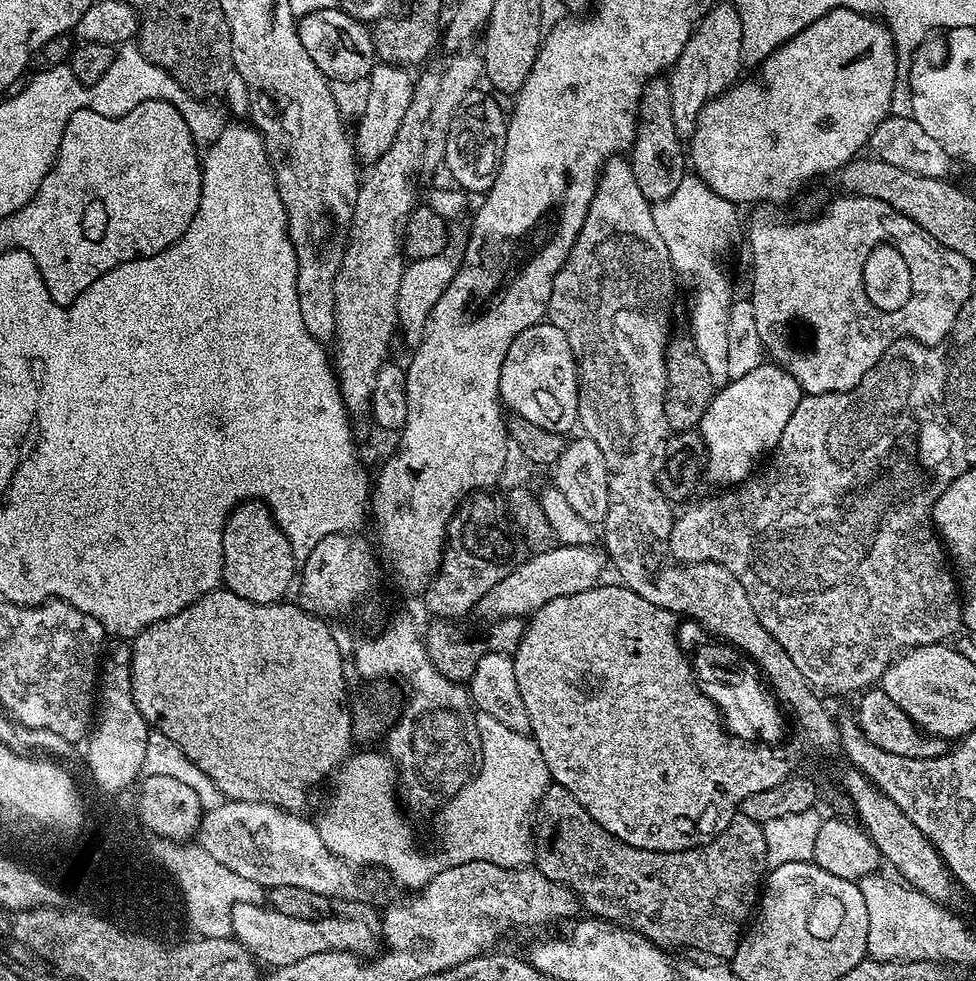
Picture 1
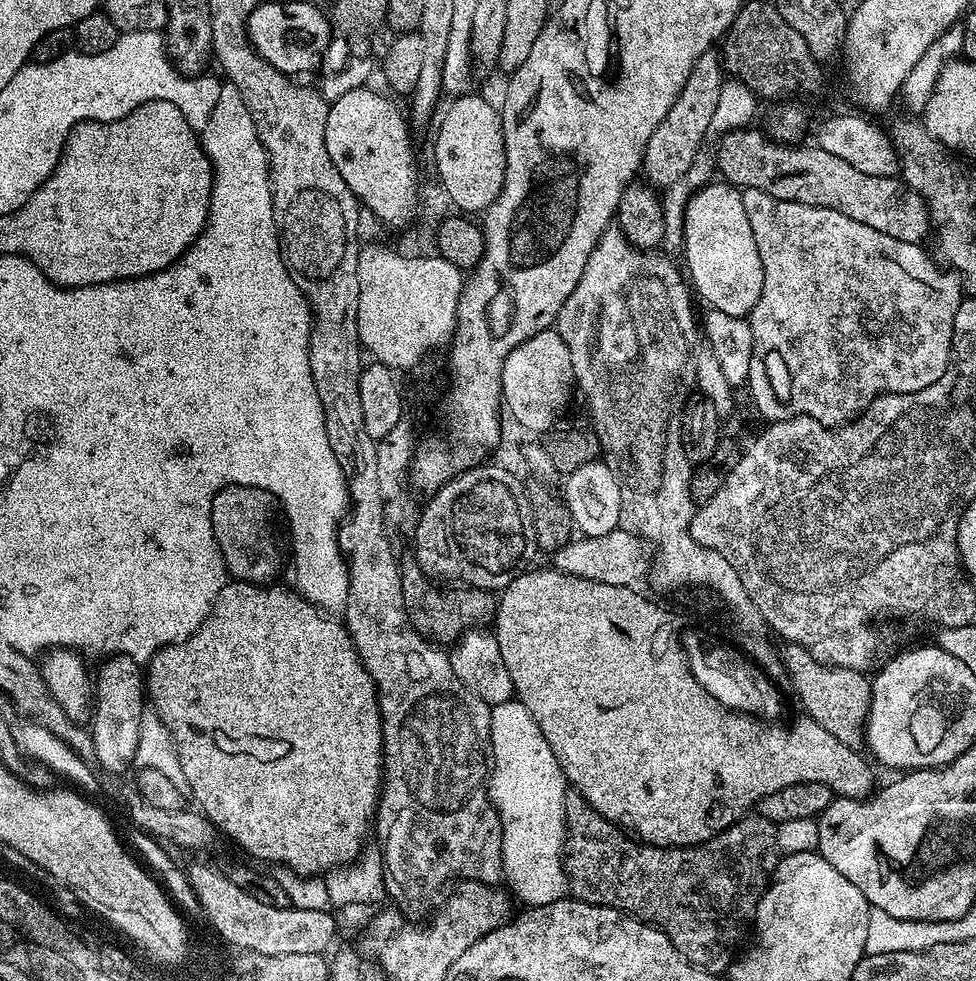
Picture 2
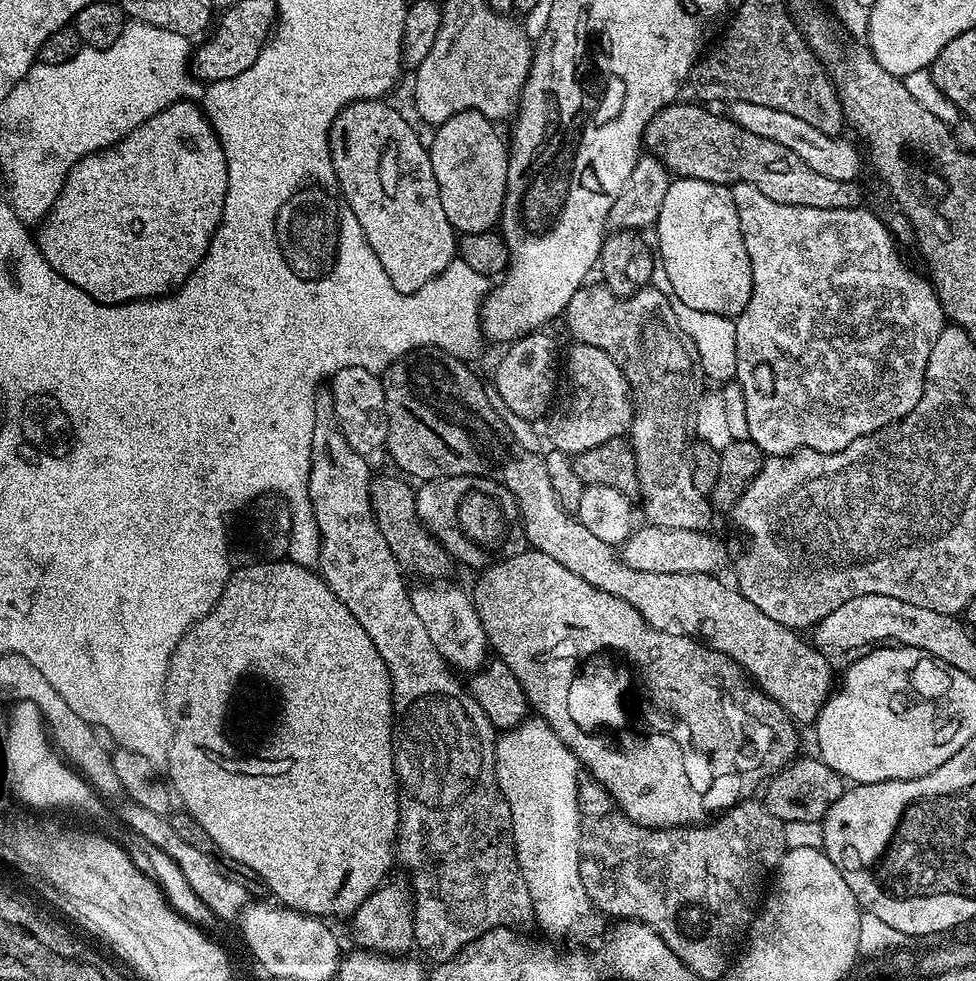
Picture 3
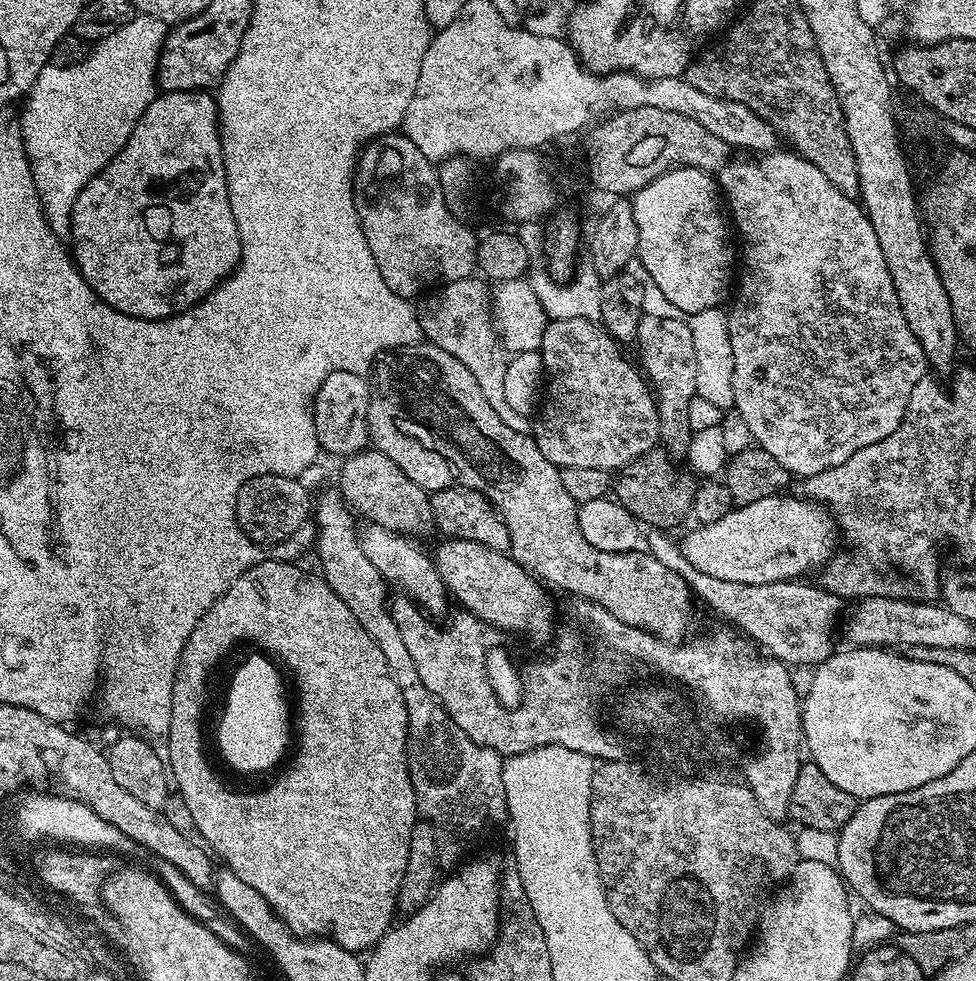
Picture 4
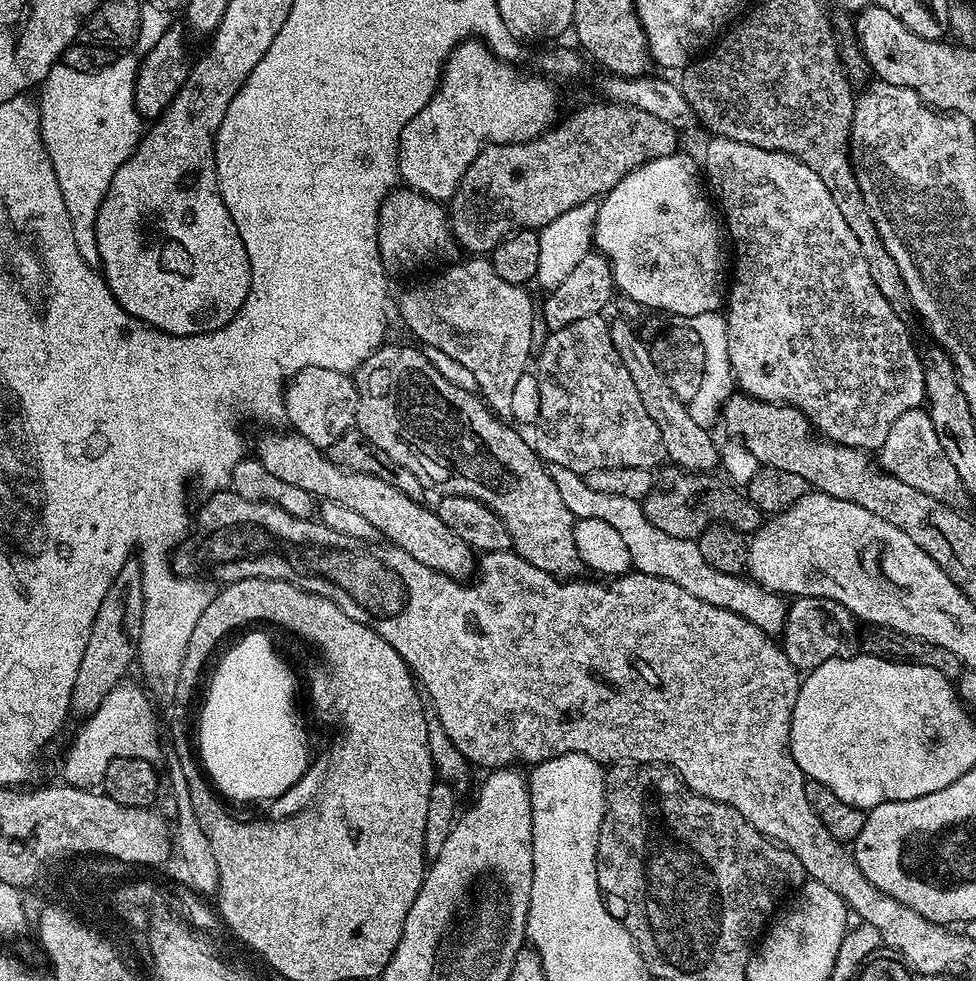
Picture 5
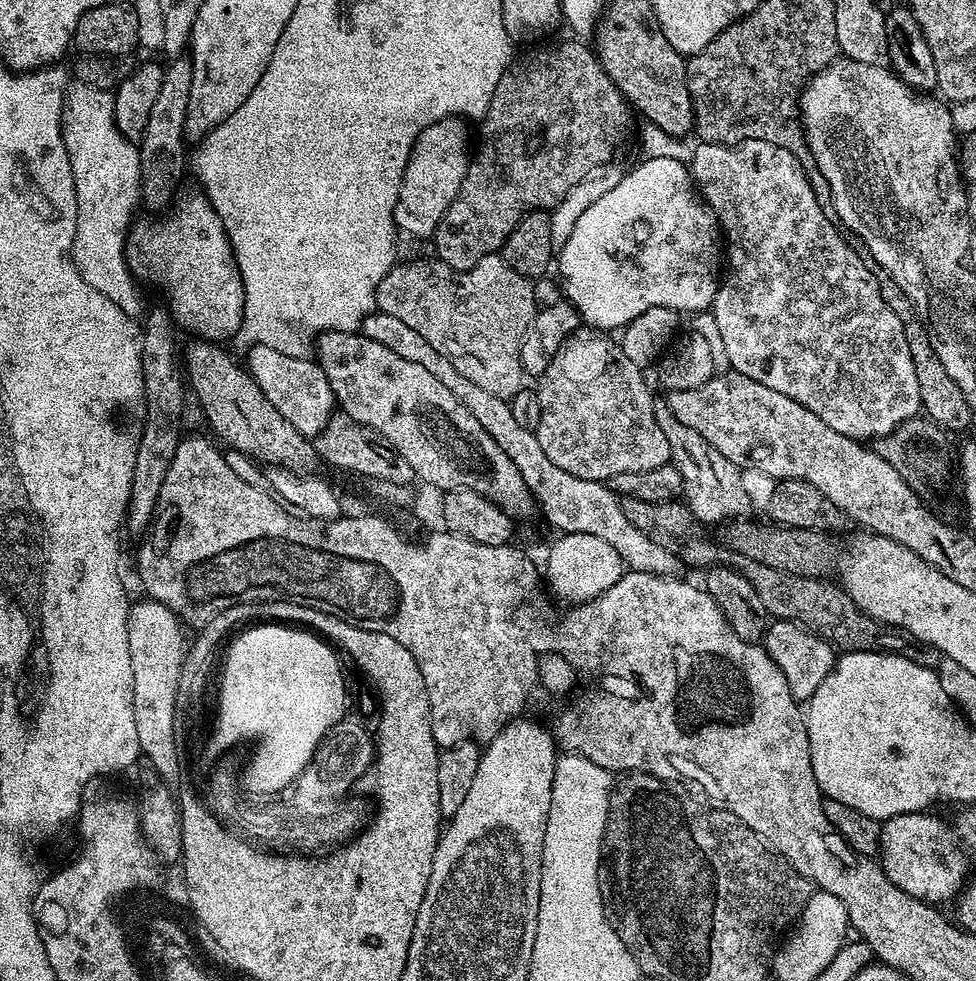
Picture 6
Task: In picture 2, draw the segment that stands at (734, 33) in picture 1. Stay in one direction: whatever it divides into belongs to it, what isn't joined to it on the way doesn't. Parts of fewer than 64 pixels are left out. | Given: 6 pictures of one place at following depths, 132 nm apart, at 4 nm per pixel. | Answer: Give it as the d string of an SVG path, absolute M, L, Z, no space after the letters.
M715 51L703 52L694 62L690 76L686 78L686 86L682 86L682 94L666 110L666 118L658 122L658 130L650 134L650 142L644 151L642 176L653 189L663 190L686 173L704 140L706 128L717 105L719 91L726 81L726 73L722 67L722 60Z

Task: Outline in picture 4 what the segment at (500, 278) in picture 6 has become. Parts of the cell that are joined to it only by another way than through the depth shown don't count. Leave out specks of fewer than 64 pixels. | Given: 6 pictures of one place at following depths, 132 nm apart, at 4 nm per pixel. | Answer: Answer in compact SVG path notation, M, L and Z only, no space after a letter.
M469 278L445 283L432 292L434 293L433 296L424 305L419 305L418 313L423 339L427 343L446 350L446 354L454 354L454 358L458 358L458 362L462 362L462 366L466 366L466 370L470 370L470 374L474 374L474 379L477 380L483 396L486 397L486 402L490 402L490 407L494 409L494 414L498 414L498 418L502 418L502 422L506 422L506 426L510 426L510 430L518 430L518 434L529 434L532 430L533 421L527 416L518 414L506 402L505 377L510 356L505 351L504 345L497 335L496 326L493 323L494 308L490 303L490 288L489 290L487 288L489 285L483 279L480 279L481 281L476 279Z

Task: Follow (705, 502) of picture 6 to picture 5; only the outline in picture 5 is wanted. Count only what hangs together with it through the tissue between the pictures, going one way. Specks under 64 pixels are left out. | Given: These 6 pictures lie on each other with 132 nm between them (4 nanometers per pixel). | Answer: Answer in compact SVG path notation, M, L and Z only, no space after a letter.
M612 320L609 323L610 342L614 342L614 350L618 350L618 358L622 358L622 366L630 373L630 379L642 398L642 406L646 414L654 418L654 426L658 426L660 447L665 457L673 460L677 469L693 474L708 474L721 463L718 444L712 441L712 432L703 428L690 418L688 405L670 390L670 382L662 374L660 367L654 362L651 347L645 342L639 331L632 329L628 320Z

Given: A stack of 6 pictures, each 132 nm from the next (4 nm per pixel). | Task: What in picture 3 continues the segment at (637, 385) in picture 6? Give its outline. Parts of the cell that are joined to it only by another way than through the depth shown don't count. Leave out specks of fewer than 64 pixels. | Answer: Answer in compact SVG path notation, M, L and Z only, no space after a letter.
M576 342L571 346L573 348L569 350L568 357L564 356L562 360L562 376L564 380L568 379L568 393L562 398L559 397L558 403L551 409L550 415L547 417L549 420L546 440L547 443L548 440L552 443L549 445L555 451L566 452L569 456L574 457L580 452L594 450L596 446L602 446L604 442L623 437L632 427L634 401L632 388L626 382L626 374L622 374L622 370L618 370L618 366L614 362L614 358L610 358L610 354L598 350L598 346L589 344Z

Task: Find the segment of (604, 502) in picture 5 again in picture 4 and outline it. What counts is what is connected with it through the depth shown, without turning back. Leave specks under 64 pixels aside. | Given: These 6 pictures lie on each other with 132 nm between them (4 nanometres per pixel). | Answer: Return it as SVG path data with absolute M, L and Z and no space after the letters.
M652 530L646 536L646 548L662 566L674 570L692 589L693 597L702 600L716 616L721 616L733 629L739 630L751 641L757 640L771 659L782 664L821 664L827 656L833 655L832 631L837 631L840 616L841 597L830 594L826 589L800 580L783 580L769 584L747 584L746 582L725 582L702 574L690 562L686 562L684 549L671 540L664 530Z

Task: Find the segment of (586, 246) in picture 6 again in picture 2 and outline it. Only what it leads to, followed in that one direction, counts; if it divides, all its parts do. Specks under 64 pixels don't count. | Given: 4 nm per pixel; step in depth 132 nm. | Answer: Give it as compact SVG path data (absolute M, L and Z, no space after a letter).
M727 182L719 183L700 188L685 206L683 267L691 291L700 295L709 309L748 318L762 298L762 258L746 219L743 191Z

